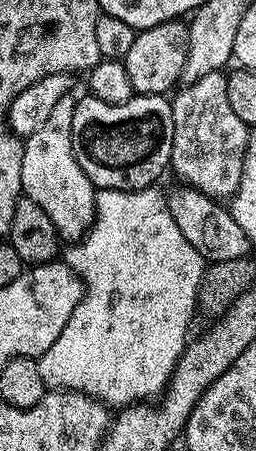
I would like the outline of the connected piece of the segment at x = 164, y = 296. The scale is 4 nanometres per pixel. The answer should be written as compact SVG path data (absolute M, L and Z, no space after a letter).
M159 188L99 190L95 196L95 222L78 242L70 243L62 251L61 261L69 268L73 268L73 272L77 272L77 276L83 281L85 293L81 304L77 304L77 308L73 308L73 316L69 316L69 324L65 324L65 328L61 328L61 336L57 336L57 340L53 340L53 344L47 350L46 355L38 359L44 387L87 394L108 408L122 408L158 399L166 390L167 381L171 379L175 365L179 363L179 358L188 344L189 333L187 334L187 329L191 326L191 317L197 314L199 285L205 269L205 259L197 252L197 248L193 248L193 244L189 244L189 240L185 240L181 228L177 228L177 220L173 220L173 216L169 216L164 191L162 189L159 191Z

